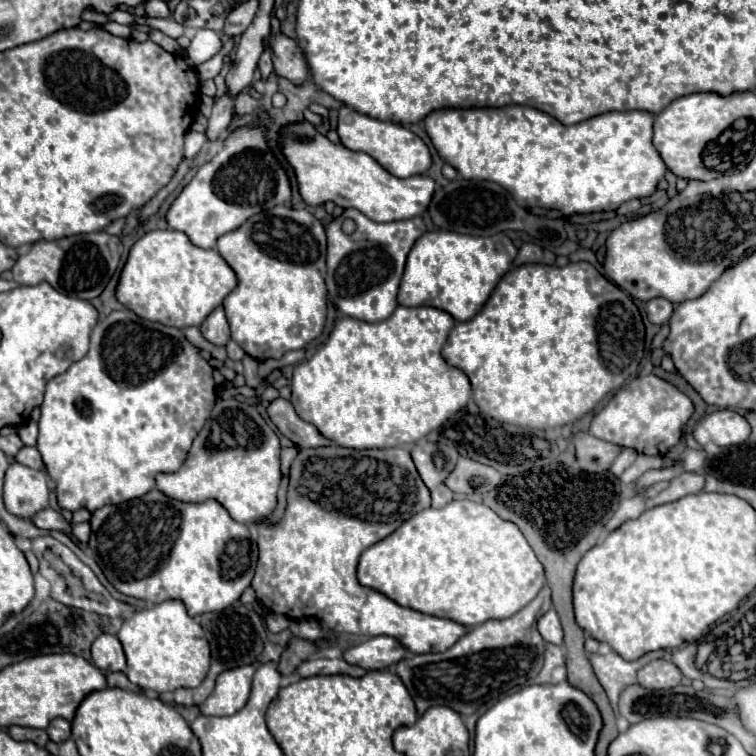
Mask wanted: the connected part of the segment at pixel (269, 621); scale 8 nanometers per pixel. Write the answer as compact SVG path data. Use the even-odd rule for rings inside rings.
M268 613L266 615L266 625L272 633L280 633L282 629L286 629L290 623L290 619L286 615L276 615L276 613Z

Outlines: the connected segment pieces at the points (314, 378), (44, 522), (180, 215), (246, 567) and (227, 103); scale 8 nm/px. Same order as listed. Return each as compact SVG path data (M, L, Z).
M398 307L388 321L366 323L354 317L342 317L326 345L312 359L296 365L292 377L292 405L296 413L318 427L318 431L342 447L384 449L396 445L414 445L430 431L438 429L470 399L470 381L466 373L452 367L442 357L442 345L454 327L454 317L436 307Z
M52 507L38 511L38 513L32 517L32 521L34 521L36 527L40 527L40 529L48 529L48 531L58 529L58 531L70 533L70 523L60 515L60 511L54 511Z
M266 109L256 113L252 125L236 127L224 139L222 151L208 163L204 163L194 179L184 187L168 211L168 225L176 231L184 231L192 243L210 249L216 241L256 213L268 211L276 205L286 205L292 199L290 179L280 157L272 153L266 141L266 129L272 125L272 117Z
M152 489L148 491L146 495L138 497L138 499L132 499L128 503L122 503L122 505L108 505L108 507L102 507L98 511L92 513L92 519L90 519L90 525L92 525L92 535L90 535L90 549L94 551L94 559L96 563L100 565L100 569L104 571L106 579L124 595L130 595L130 597L136 597L136 599L144 599L144 601L152 601L152 603L160 603L160 599L180 599L184 601L186 609L188 609L188 615L196 617L196 615L202 615L202 613L210 613L210 611L220 611L224 607L230 607L232 603L236 603L242 595L242 591L250 585L252 577L254 577L254 571L256 571L256 563L258 563L258 547L256 547L256 541L254 541L254 535L250 533L250 527L248 525L242 525L238 521L234 521L228 511L214 499L208 499L204 503L182 503L182 501L176 501L176 499L170 499L166 497L164 493L160 493L158 489Z
M228 93L214 103L214 111L212 111L212 115L208 119L208 127L204 131L208 141L216 141L228 133L228 127L232 121L232 105L234 105L234 101Z

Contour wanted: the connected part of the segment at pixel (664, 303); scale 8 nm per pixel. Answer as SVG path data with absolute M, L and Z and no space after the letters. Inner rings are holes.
M650 299L646 303L646 315L652 323L664 325L670 321L670 315L674 311L674 305L668 299Z

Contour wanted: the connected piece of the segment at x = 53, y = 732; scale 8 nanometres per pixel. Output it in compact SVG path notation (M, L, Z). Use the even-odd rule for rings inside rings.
M54 719L50 725L48 725L48 737L54 741L54 743L62 743L64 739L70 739L72 735L72 723L66 721L66 719Z

